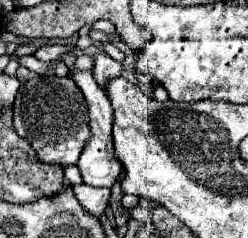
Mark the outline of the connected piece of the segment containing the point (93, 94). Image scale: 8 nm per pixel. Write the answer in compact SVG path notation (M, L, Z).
M74 71L72 81L78 85L78 89L84 93L86 103L88 103L88 117L90 117L90 129L92 129L92 137L88 139L80 161L78 161L78 169L82 173L82 179L86 185L92 187L112 187L114 181L118 179L118 175L122 173L120 161L112 155L112 105L106 97L106 91L94 81L92 71Z

